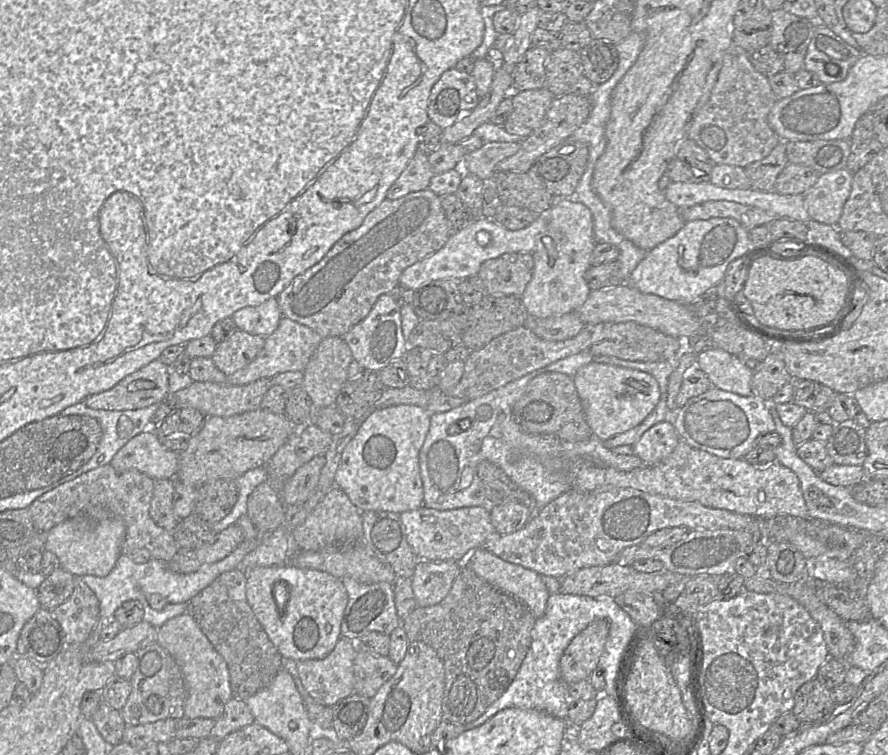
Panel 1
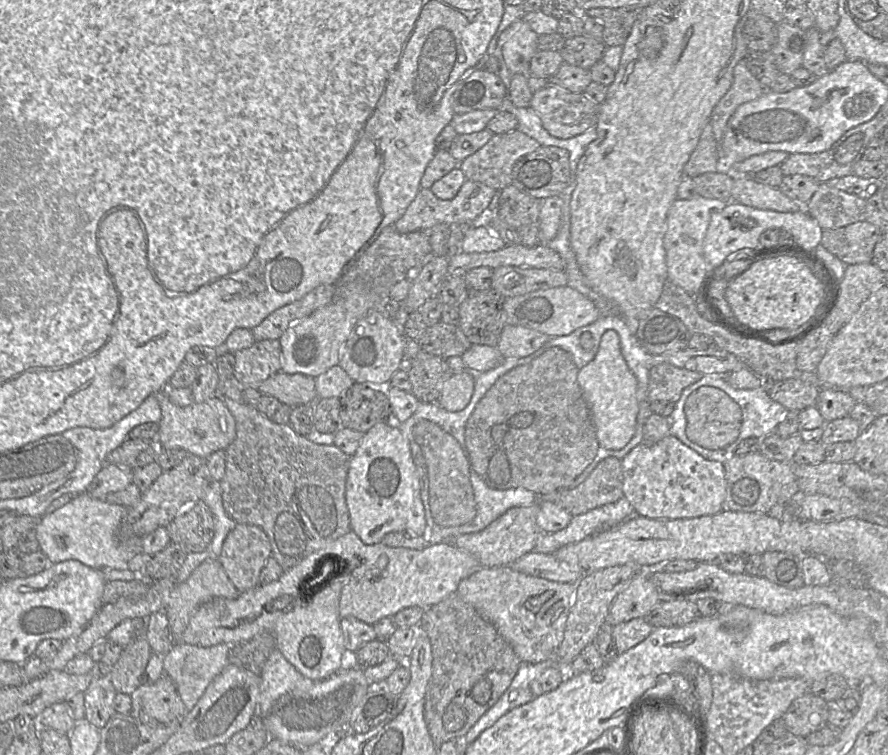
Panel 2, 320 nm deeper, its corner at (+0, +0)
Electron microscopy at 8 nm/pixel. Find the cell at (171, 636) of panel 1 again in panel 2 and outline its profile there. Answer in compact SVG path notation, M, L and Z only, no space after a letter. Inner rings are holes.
M176 643L163 657L164 673L174 682L187 712L196 705L213 679L229 664L229 651L230 645L224 643L209 647Z

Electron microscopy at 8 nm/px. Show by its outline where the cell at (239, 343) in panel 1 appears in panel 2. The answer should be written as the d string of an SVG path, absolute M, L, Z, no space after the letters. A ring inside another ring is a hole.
M279 340L255 341L248 348L234 353L234 381L240 386L259 385L276 373L281 372L282 350Z

